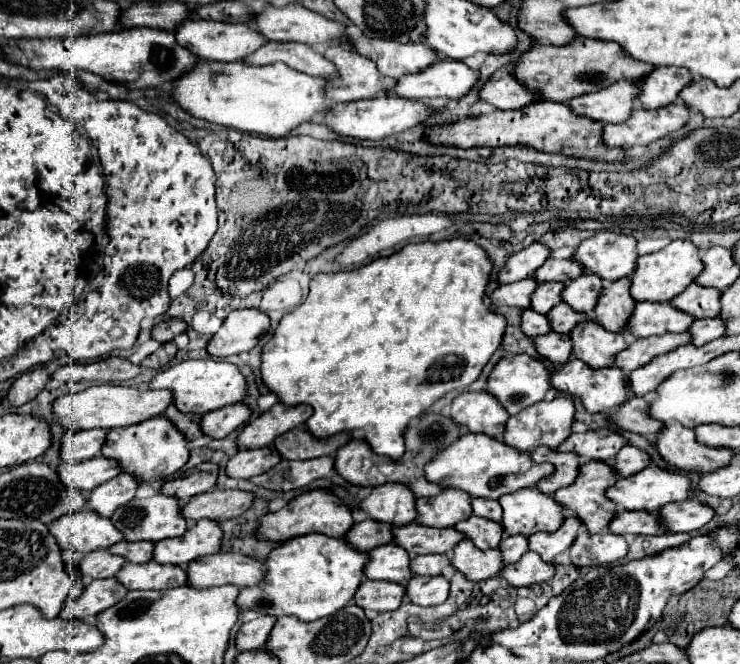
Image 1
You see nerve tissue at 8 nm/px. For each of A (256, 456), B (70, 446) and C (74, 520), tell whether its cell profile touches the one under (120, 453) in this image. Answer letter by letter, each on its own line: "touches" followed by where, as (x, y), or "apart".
A: apart
B: touches (102, 442)
C: apart

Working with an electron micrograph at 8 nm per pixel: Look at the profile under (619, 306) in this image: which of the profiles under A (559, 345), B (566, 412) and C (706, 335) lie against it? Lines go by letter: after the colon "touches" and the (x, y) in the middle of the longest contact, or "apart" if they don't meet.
A: apart
B: apart
C: apart

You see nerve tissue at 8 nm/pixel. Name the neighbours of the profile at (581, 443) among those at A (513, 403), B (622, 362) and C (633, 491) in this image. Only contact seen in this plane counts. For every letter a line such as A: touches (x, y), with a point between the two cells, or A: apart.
A: apart
B: apart
C: apart

